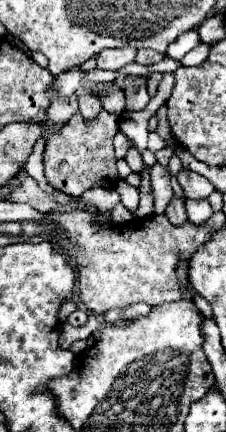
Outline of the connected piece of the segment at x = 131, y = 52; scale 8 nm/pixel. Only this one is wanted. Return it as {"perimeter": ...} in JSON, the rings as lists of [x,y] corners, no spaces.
{"perimeter":[[[130,46],[102,50],[96,56],[96,68],[102,68],[102,70],[120,70],[126,64],[134,62],[134,56],[136,56],[136,50],[130,48]]]}

